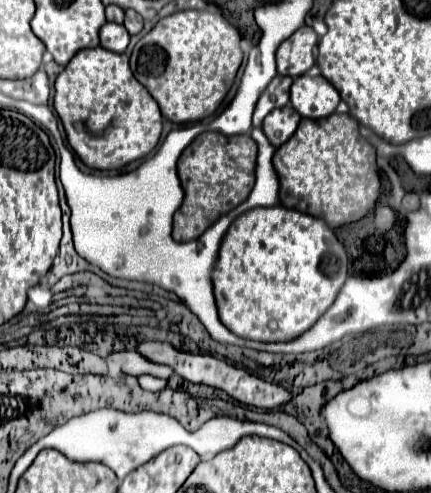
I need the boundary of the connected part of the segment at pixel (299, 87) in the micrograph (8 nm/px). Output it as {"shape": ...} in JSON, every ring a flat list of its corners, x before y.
{"shape":[[299,75,291,85,291,105,293,109,307,119,327,117,335,111,341,97,337,89,325,77]]}

